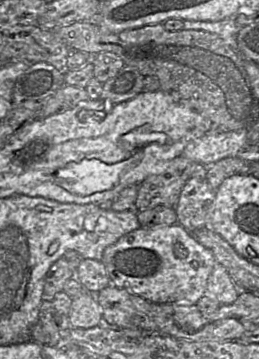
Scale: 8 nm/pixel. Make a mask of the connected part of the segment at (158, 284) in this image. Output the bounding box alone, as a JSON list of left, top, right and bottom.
[102,223,214,305]

